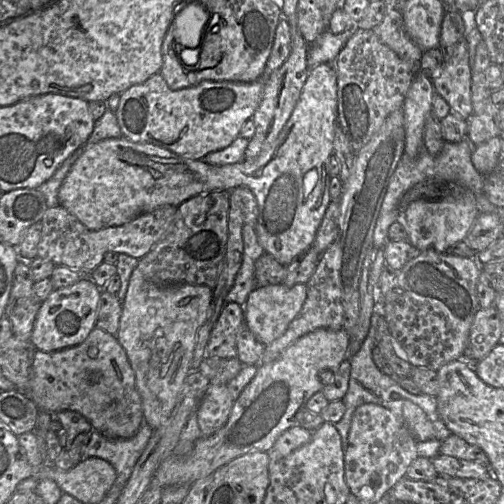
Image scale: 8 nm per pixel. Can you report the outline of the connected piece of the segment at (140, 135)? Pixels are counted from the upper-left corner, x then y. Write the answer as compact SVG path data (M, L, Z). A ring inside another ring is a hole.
M281 18L262 77L251 83L203 81L192 87L172 90L160 73L120 94L116 110L118 125L131 142L152 144L181 157L202 160L212 152L227 148L240 134L244 123L252 119L260 105L265 84L291 52L290 27Z

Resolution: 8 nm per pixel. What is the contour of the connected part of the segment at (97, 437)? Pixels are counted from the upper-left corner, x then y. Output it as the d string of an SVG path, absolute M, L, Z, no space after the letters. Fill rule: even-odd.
M143 422L137 433L130 438L110 438L92 430L85 449L85 457L98 457L108 461L116 471L113 484L122 490L129 480L134 466L142 455L153 429Z

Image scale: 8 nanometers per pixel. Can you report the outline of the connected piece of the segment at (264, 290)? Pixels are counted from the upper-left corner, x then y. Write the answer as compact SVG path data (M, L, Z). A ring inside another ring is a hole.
M284 284L255 288L244 304L244 321L248 329L265 346L279 338L300 312L307 297L306 284L287 287Z

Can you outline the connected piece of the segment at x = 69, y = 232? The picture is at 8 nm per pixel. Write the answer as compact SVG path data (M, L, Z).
M163 205L137 216L124 225L95 231L85 227L62 206L47 208L41 220L42 233L37 257L53 262L56 267L65 266L88 275L103 262L107 252L127 254L141 259L164 237L177 210L176 206Z

